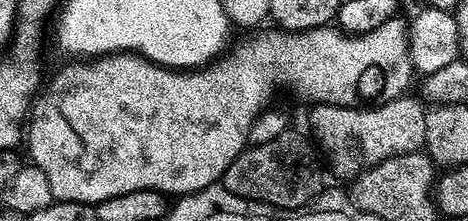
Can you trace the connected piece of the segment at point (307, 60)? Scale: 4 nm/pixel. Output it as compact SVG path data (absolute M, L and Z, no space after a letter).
M393 16L390 21L388 21L387 23L383 23L381 26L378 27L378 29L372 29L370 33L362 33L360 35L350 35L337 27L326 27L324 29L308 29L307 31L303 31L302 33L290 33L280 27L269 27L269 30L267 30L266 33L261 33L258 35L258 37L249 37L253 35L245 35L245 38L243 38L237 46L235 46L236 44L234 44L232 48L228 50L228 52L218 57L217 60L209 62L208 65L200 69L191 69L188 71L167 69L164 65L156 65L154 61L149 61L146 57L131 52L106 53L103 57L74 60L72 62L74 65L63 66L62 69L54 75L53 82L51 82L50 85L46 87L45 94L43 94L43 89L43 92L40 94L40 96L38 96L36 100L32 102L31 116L28 118L27 121L27 145L29 141L28 160L32 162L32 164L37 165L39 167L39 171L43 171L43 175L47 175L47 183L51 183L51 191L53 192L53 196L54 198L56 198L56 200L59 201L70 201L71 203L87 203L88 205L94 205L95 203L99 203L100 201L115 199L119 195L131 195L131 191L155 191L156 193L166 194L173 199L184 197L186 193L198 193L199 191L203 191L209 185L218 184L218 182L220 182L222 178L224 178L227 167L231 167L231 163L250 144L255 119L258 117L258 115L261 114L266 106L268 106L265 104L267 104L268 101L272 99L273 92L275 92L276 89L290 89L290 91L293 92L295 96L302 97L303 100L309 101L308 103L352 106L355 101L355 99L353 99L353 88L355 88L356 85L360 83L361 76L363 76L364 73L368 71L368 69L378 69L378 71L381 72L381 93L383 95L382 98L388 99L398 98L402 96L402 94L404 94L406 90L408 90L405 88L407 88L408 85L412 83L413 77L415 78L415 70L413 64L411 63L411 55L409 54L409 30L407 28L406 22L404 20L401 22L400 19L400 16Z

